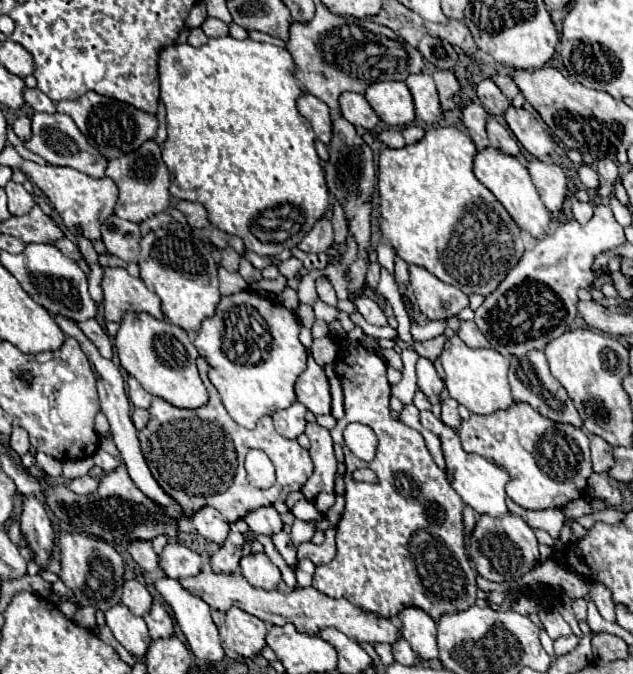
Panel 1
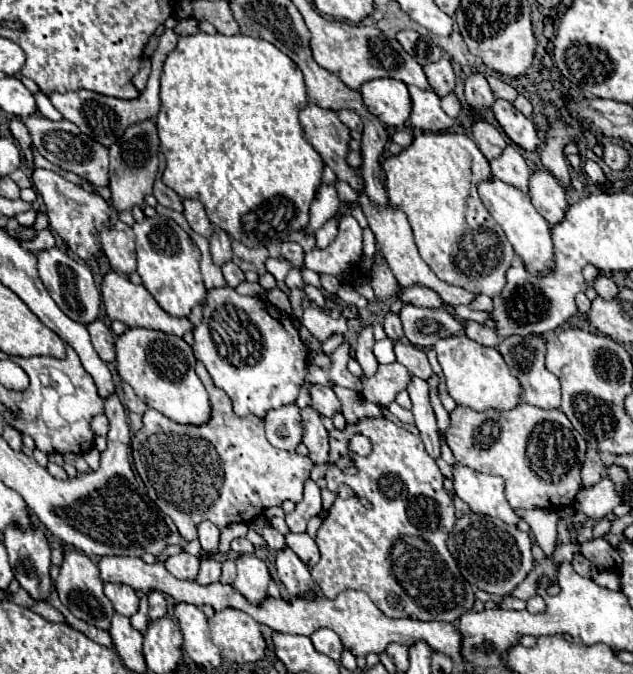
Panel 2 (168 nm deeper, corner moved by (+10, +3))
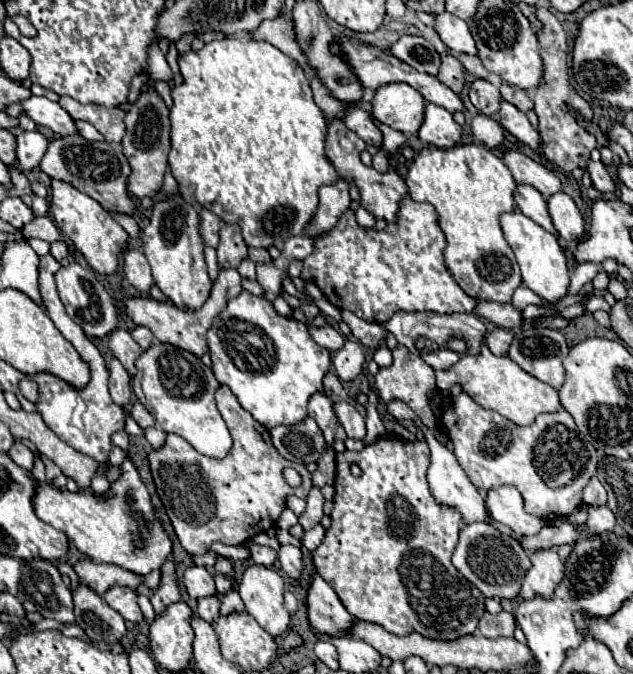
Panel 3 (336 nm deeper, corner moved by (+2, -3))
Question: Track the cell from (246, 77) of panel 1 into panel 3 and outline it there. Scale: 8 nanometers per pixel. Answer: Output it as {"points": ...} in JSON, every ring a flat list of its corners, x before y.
{"points":[[232,37,216,39,216,41,210,41,208,45,204,45,200,51,188,51,188,53,178,55,178,63,180,63,184,81,172,89,172,99,174,99,174,105,170,109,170,125,172,125,170,169,172,169,172,175,176,177,178,185,194,189,194,197,202,207,214,211,224,223,238,223,248,247,264,247,264,249,278,247,280,249,284,245,284,239,300,235,304,231,304,227,308,225,308,221,314,217,314,211,318,207,318,189,322,185,338,181,334,167,324,157,326,119,312,99,308,77,304,75,300,65,294,59,290,59,288,55,284,55,280,49,276,49,274,45,270,45,266,41,252,41,252,39,246,39,246,41,238,41]]}

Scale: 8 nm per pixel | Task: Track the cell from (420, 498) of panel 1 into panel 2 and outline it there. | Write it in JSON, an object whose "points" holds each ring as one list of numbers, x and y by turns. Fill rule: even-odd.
{"points":[[378,417,378,419,366,419,358,425,348,425,344,431,330,431,330,451,328,451,328,471,326,481,328,489,338,493,340,485,348,485,354,489,352,499,336,499,330,507,328,515,324,517,318,535,316,545,320,549,320,561,312,567,312,577,320,591,328,599,336,599,338,593,346,589,358,589,370,595,370,599,376,603,376,607,392,619,408,617,416,621,458,621,464,613,468,613,474,605,474,591,470,583,462,577,456,561,446,549,448,533,454,529,456,515,454,515,454,503,444,489,444,477,438,469,438,465,424,453,424,443,420,437,412,435,410,431,398,427,396,423],[354,433,362,433,372,441,372,453,362,457,348,449,350,439],[340,455,350,455,350,459,358,467,358,475,346,475,342,473,334,461]]}

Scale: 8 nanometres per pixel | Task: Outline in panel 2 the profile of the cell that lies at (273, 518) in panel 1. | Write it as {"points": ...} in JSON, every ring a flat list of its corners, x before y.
{"points":[[260,527,260,533,262,533,262,537,266,539,266,543,268,543,268,547,270,547,270,549,280,551,280,549,284,549,284,547,286,547,284,535,280,535,274,527]]}

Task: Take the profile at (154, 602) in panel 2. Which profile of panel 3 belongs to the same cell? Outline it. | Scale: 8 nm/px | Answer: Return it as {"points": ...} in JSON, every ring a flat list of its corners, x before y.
{"points":[[166,561,162,565,162,581,160,581,160,587,156,589,156,593,150,597,152,601,152,607,156,611,156,615,160,617,168,605,180,601,180,593,178,593,178,585,176,585,176,577,174,577,174,561]]}

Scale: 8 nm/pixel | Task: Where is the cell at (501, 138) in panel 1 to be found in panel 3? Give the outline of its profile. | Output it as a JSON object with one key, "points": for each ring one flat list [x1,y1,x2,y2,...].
{"points":[[516,185,516,191,514,191,514,199,516,199,516,205,518,209,528,215,530,219,534,219,538,225,542,225,544,229,548,229,550,233,556,235,556,229,550,221,550,215,548,215,548,209,546,209,546,199,540,195,540,191,536,191,534,187,528,187,528,185]]}

